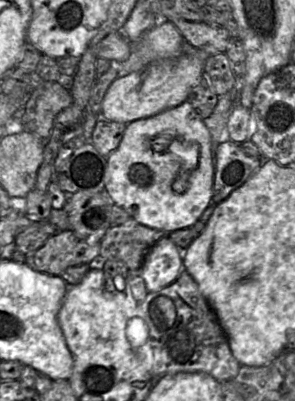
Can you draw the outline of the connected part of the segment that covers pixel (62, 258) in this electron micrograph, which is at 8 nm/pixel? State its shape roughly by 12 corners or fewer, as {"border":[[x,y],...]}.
{"border":[[57,231],[25,255],[38,272],[61,275],[90,264],[99,253],[94,237]]}

